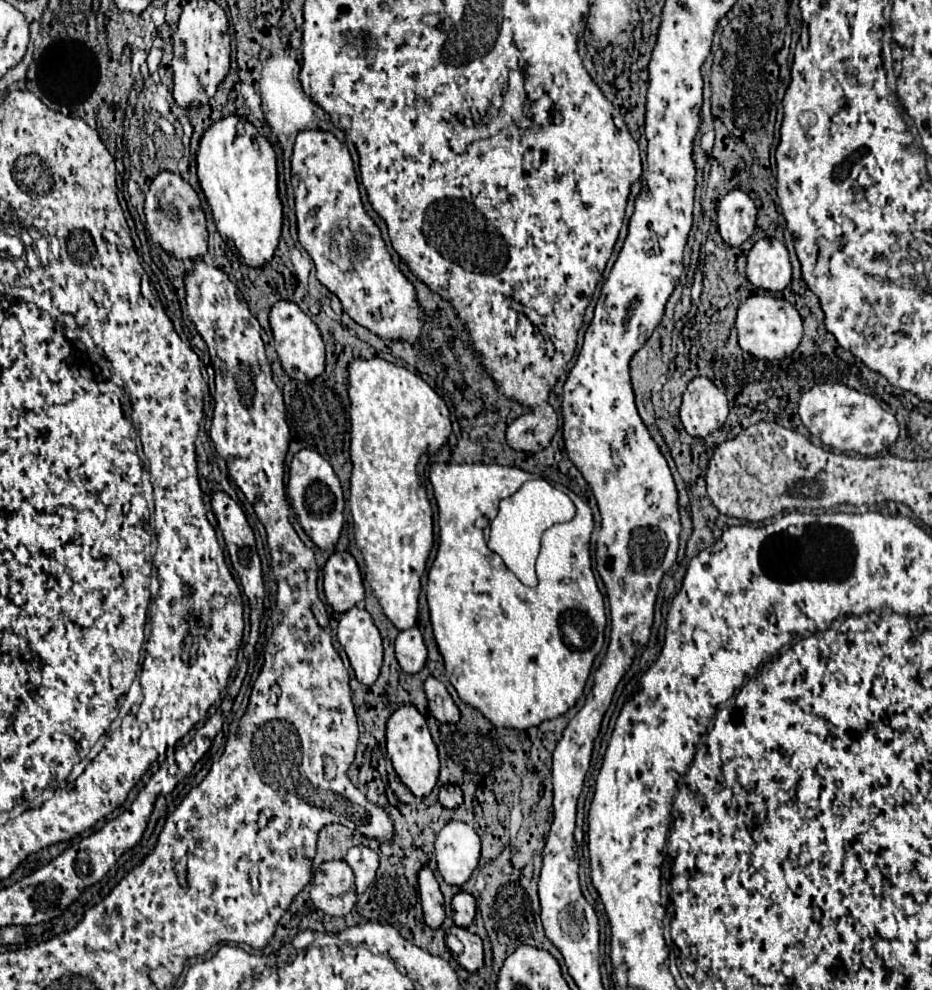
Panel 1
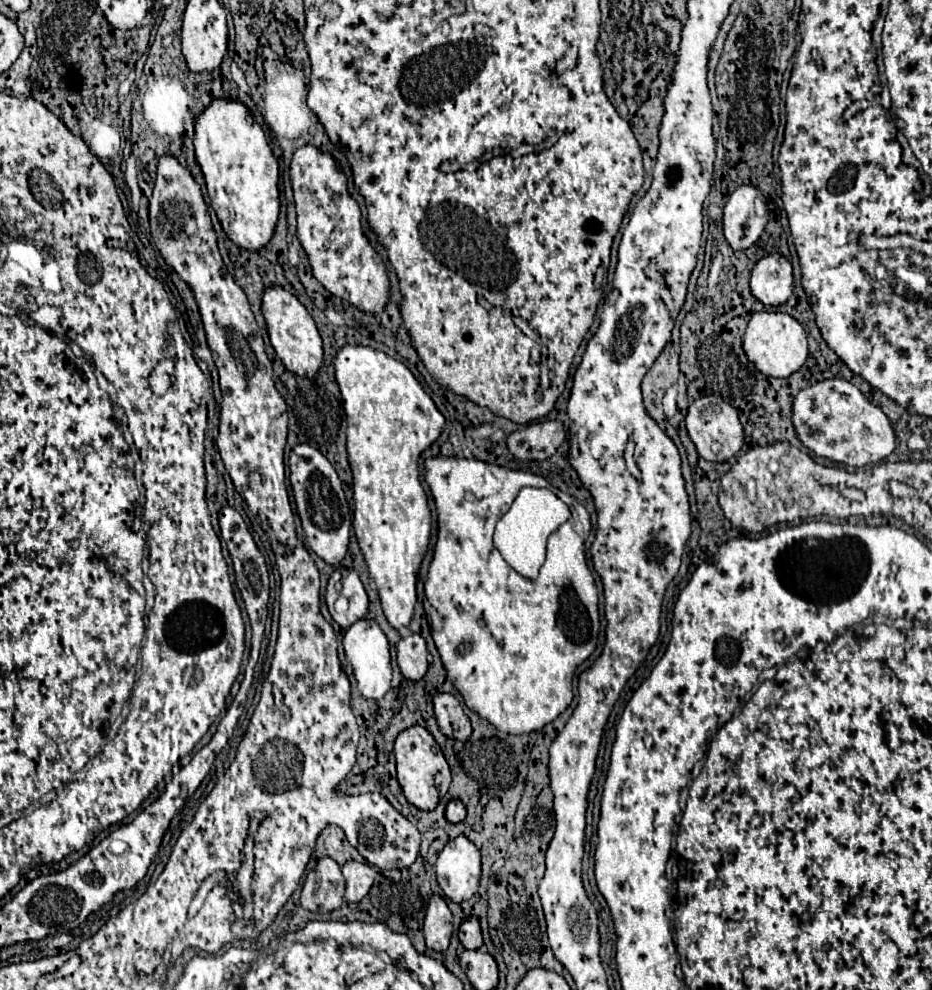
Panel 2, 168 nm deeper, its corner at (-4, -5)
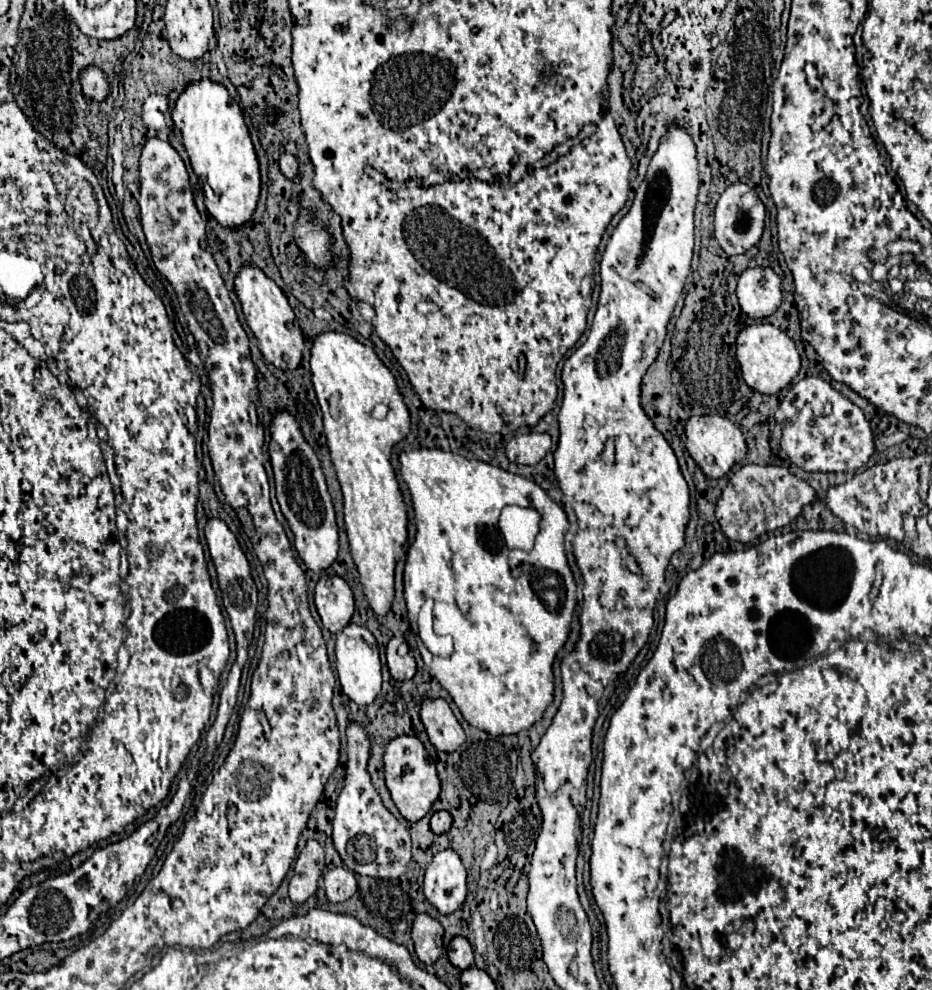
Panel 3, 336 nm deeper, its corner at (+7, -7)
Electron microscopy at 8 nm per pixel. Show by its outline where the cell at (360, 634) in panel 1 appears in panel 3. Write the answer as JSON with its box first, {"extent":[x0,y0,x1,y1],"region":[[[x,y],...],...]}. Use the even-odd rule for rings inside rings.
{"extent":[336,622,382,706],"region":[[[352,622],[342,632],[336,634],[336,670],[338,670],[338,680],[342,684],[342,690],[352,702],[366,706],[372,704],[374,698],[380,694],[382,674],[380,674],[378,644],[366,626]]]}

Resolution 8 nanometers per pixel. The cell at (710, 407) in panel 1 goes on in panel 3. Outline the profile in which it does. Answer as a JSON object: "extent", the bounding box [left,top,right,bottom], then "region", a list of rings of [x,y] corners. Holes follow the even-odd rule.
{"extent":[684,414,746,478],"region":[[[706,414],[706,416],[690,416],[684,424],[686,432],[686,450],[692,456],[692,460],[704,470],[710,478],[724,476],[736,462],[740,462],[746,456],[746,442],[736,424],[732,424],[728,418]]]}

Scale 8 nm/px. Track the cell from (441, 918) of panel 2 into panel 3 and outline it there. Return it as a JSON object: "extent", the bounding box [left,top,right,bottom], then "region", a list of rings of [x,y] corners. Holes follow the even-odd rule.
{"extent":[412,914,444,964],"region":[[[418,914],[412,924],[412,940],[416,948],[416,956],[424,964],[434,964],[442,954],[442,936],[444,928],[438,920],[428,914]]]}

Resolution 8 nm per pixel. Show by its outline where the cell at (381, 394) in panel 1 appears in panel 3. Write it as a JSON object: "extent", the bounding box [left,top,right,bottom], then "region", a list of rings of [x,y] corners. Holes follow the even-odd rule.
{"extent":[310,332,410,618],"region":[[[328,332],[320,334],[314,340],[312,346],[312,358],[310,358],[310,368],[312,368],[312,384],[318,396],[318,402],[324,412],[324,434],[328,438],[328,448],[330,448],[330,458],[338,474],[338,482],[342,486],[344,494],[344,522],[346,522],[346,532],[350,540],[350,552],[354,558],[354,564],[360,574],[360,584],[362,590],[368,598],[370,608],[384,618],[394,602],[394,572],[402,556],[402,548],[408,540],[408,512],[406,512],[406,500],[404,494],[398,486],[396,472],[390,464],[392,448],[404,440],[410,434],[410,412],[408,406],[398,392],[396,378],[394,374],[382,364],[382,360],[376,356],[376,352],[358,340],[354,340],[348,334],[338,334],[338,332]],[[334,394],[340,394],[338,398],[338,418],[332,416],[330,412],[330,398]],[[376,404],[386,404],[388,406],[388,416],[384,420],[376,420],[372,416],[372,410]]]}

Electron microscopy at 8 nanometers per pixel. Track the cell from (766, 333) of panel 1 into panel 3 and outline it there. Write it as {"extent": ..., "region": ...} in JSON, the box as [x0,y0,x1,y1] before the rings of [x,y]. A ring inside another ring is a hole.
{"extent":[736,322,800,394],"region":[[[758,322],[758,324],[746,326],[738,334],[736,358],[740,362],[742,378],[746,380],[746,384],[762,394],[778,394],[784,386],[790,384],[790,380],[800,370],[800,354],[796,350],[794,340],[786,332],[782,332],[780,328],[776,328],[768,322]]]}

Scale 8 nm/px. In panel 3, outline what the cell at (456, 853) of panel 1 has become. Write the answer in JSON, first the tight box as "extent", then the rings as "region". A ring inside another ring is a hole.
{"extent":[424,848,466,914],"region":[[[448,848],[434,854],[424,874],[424,896],[438,912],[452,914],[466,898],[466,868],[456,850]]]}

